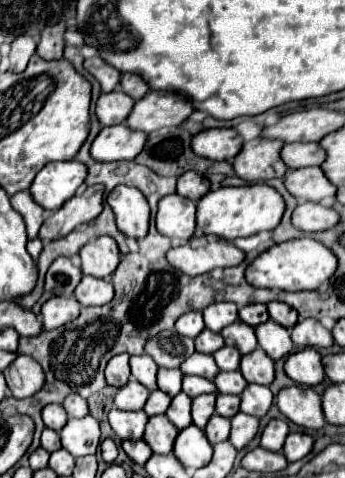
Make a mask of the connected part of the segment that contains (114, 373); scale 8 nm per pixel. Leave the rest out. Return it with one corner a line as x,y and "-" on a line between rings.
119,354
115,358
111,358
111,362
105,368
105,378
109,386
121,388
129,382
131,378
131,370
129,370
129,354

